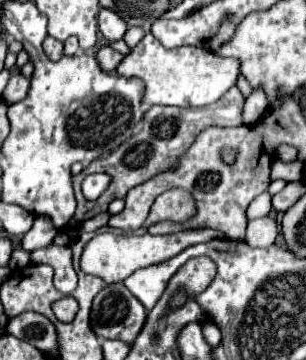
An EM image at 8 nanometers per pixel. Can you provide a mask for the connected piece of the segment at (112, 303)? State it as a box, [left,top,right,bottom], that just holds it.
[90,282,146,344]

